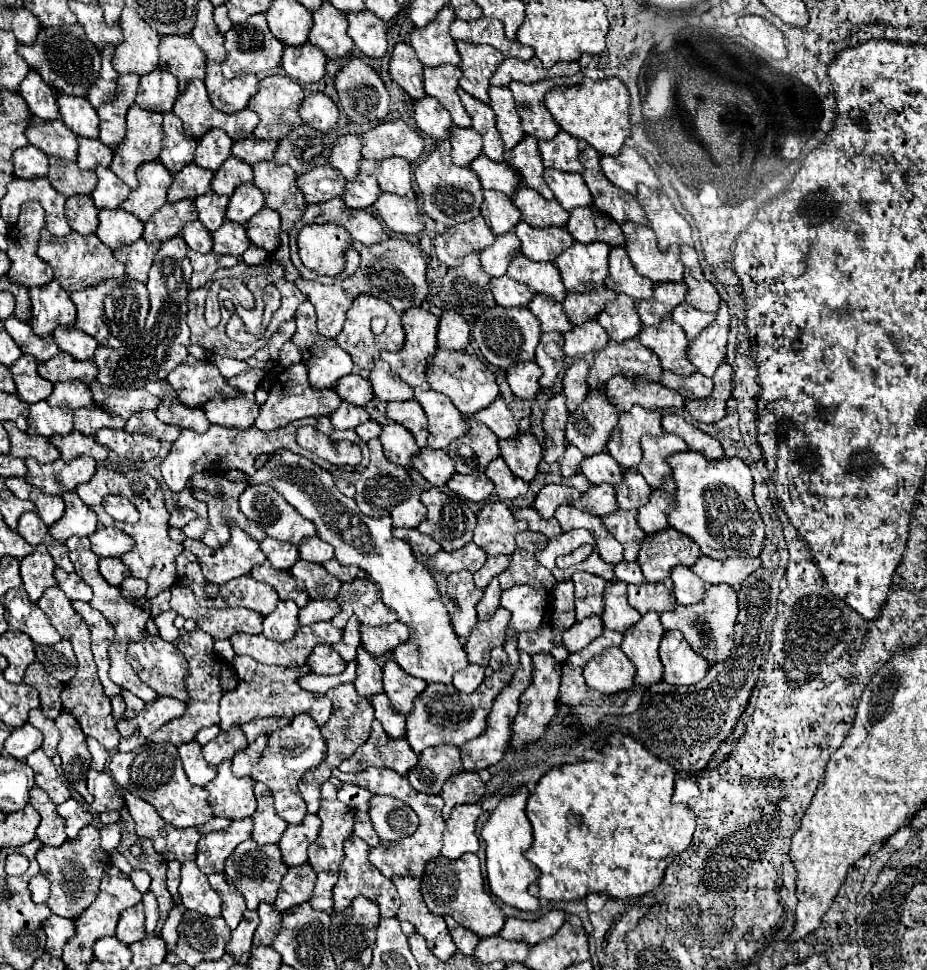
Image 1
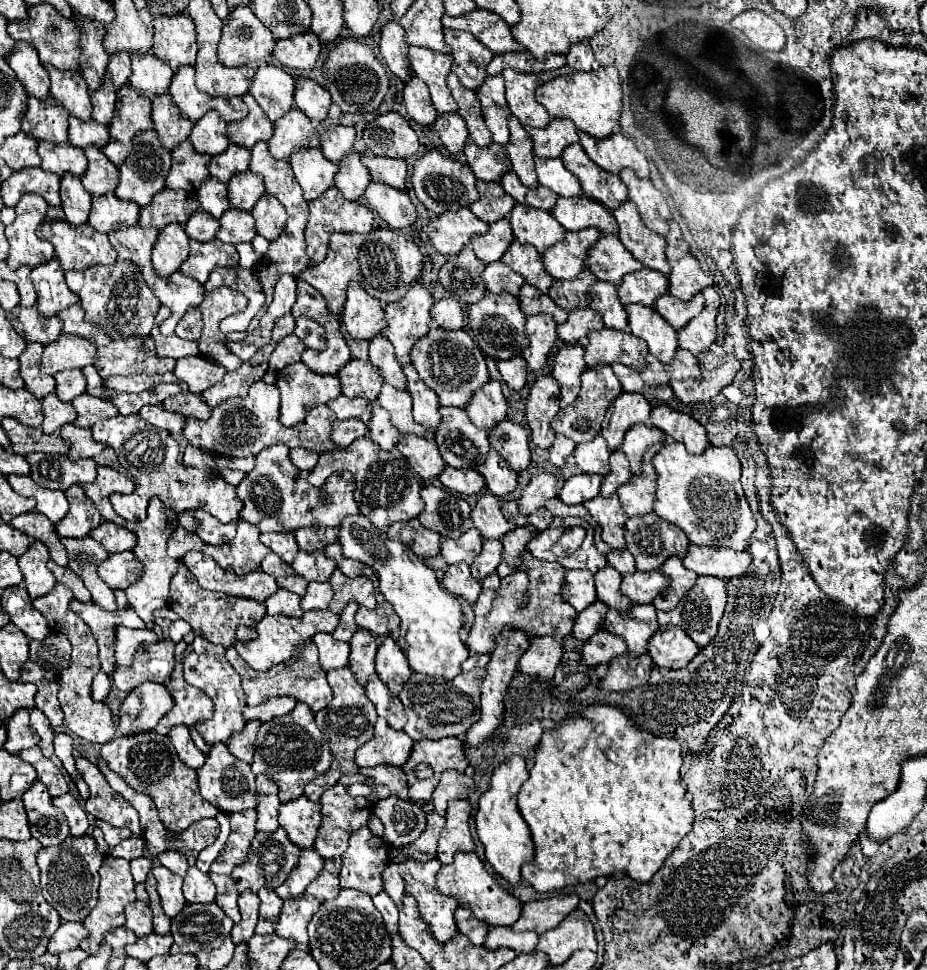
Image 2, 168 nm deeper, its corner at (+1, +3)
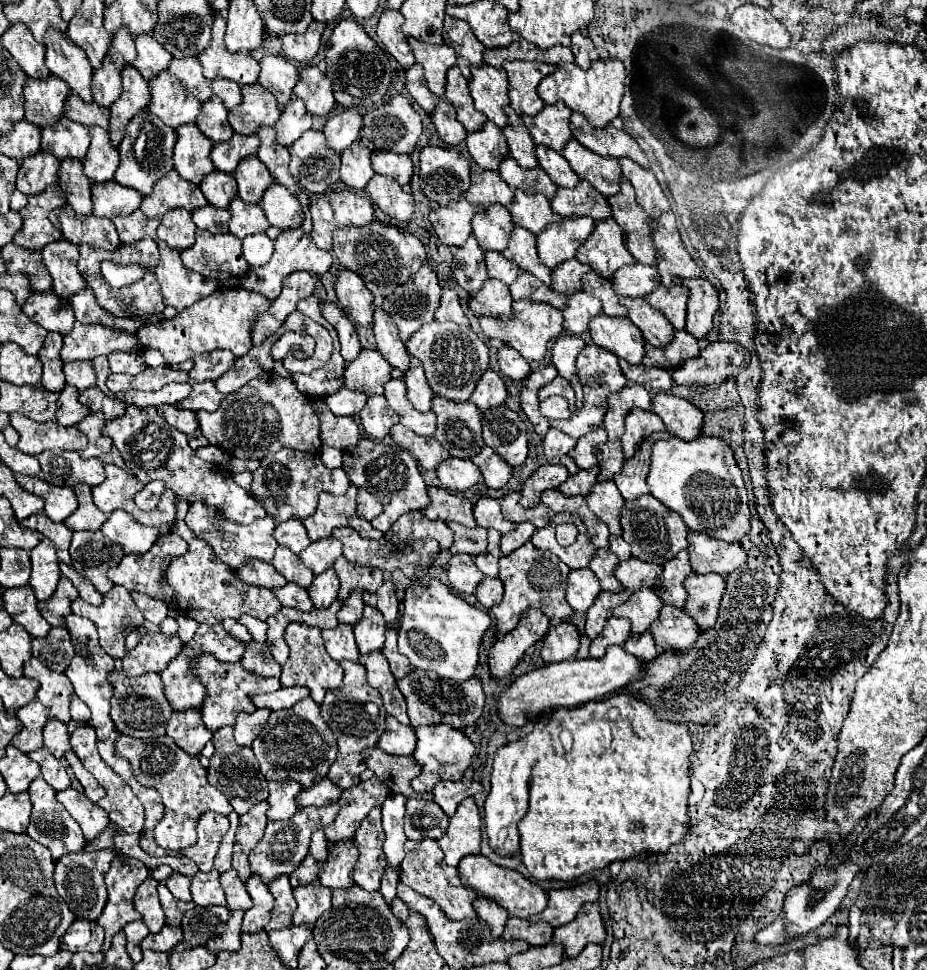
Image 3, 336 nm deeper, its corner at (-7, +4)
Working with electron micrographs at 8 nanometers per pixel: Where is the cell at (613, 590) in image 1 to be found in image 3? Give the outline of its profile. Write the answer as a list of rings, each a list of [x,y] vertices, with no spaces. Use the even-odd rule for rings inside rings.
[[[597,549],[595,555],[589,561],[589,569],[595,573],[595,577],[601,583],[601,589],[607,591],[623,591],[623,585],[615,579],[615,567],[617,567],[619,559],[615,557],[615,553],[611,549]]]

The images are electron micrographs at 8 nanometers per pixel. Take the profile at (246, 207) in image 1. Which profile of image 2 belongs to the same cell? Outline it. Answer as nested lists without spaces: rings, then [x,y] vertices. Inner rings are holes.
[[[239,172],[235,178],[229,180],[229,202],[237,210],[253,210],[257,200],[265,194],[263,188],[263,178],[255,176],[253,172]]]

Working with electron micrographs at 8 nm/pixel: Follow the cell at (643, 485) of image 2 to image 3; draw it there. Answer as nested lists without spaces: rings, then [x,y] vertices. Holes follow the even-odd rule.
[[[659,431],[651,433],[635,451],[631,459],[625,459],[623,469],[613,477],[615,485],[621,491],[623,499],[637,499],[639,495],[649,493],[649,487],[645,483],[647,473],[649,473],[649,463],[651,463],[651,445],[659,439],[669,439],[669,431]]]

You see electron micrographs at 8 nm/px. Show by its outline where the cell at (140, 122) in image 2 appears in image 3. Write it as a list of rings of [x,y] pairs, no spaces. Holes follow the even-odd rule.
[[[127,63],[127,67],[123,67],[121,71],[121,97],[109,107],[111,115],[109,115],[109,137],[115,145],[119,145],[119,139],[131,119],[131,115],[135,115],[137,111],[143,111],[149,103],[149,87],[147,81],[141,77],[141,73]]]

